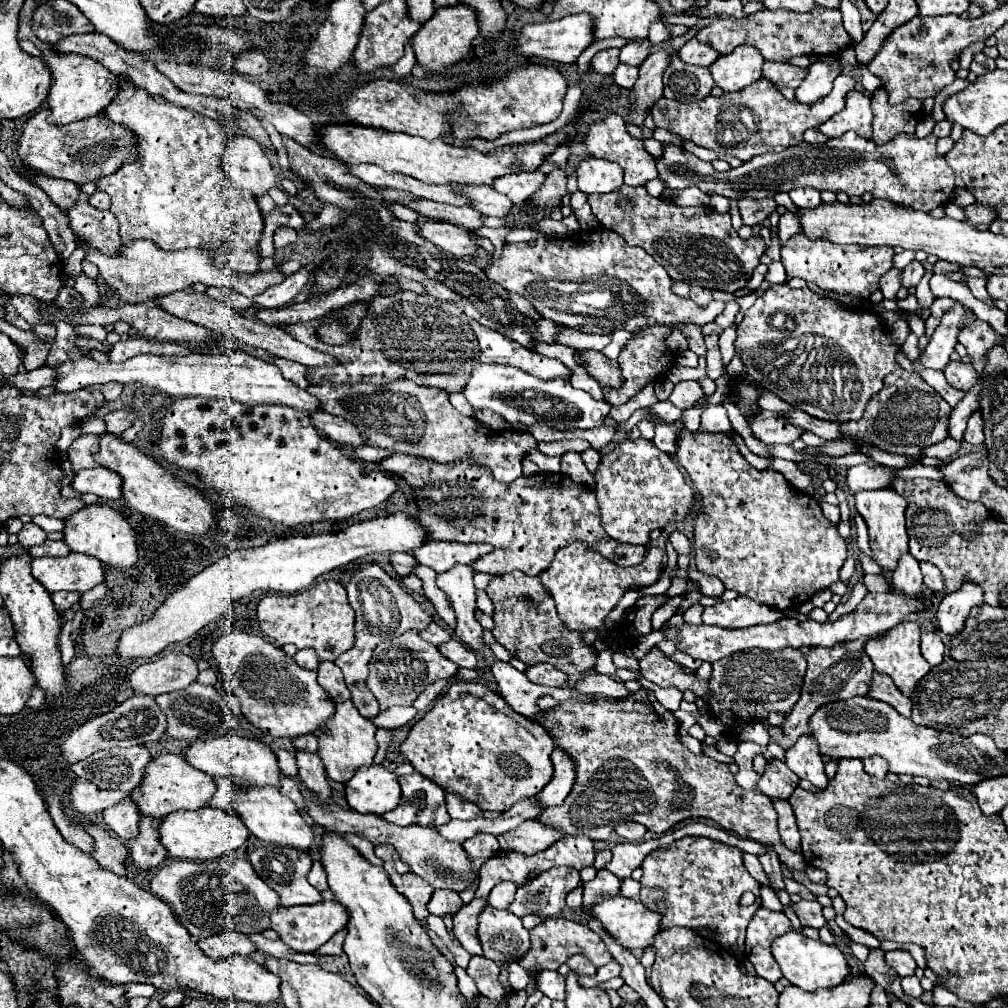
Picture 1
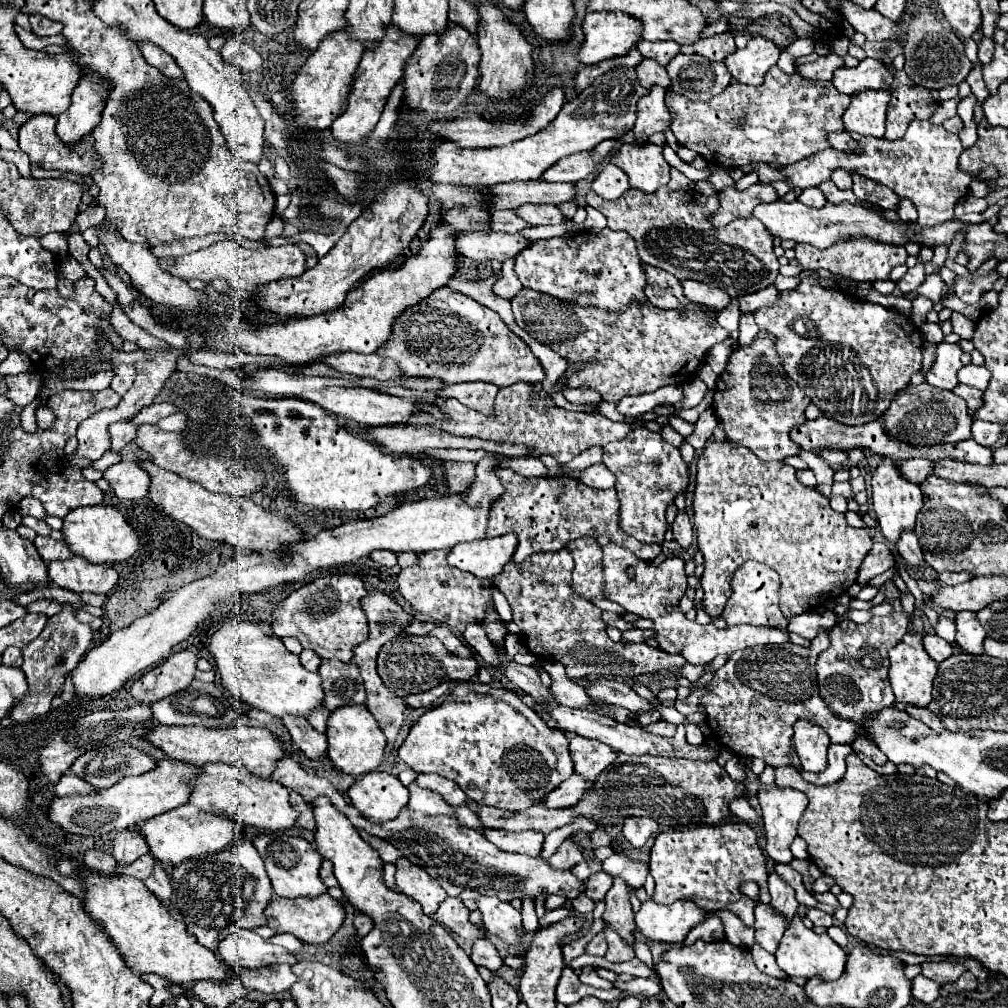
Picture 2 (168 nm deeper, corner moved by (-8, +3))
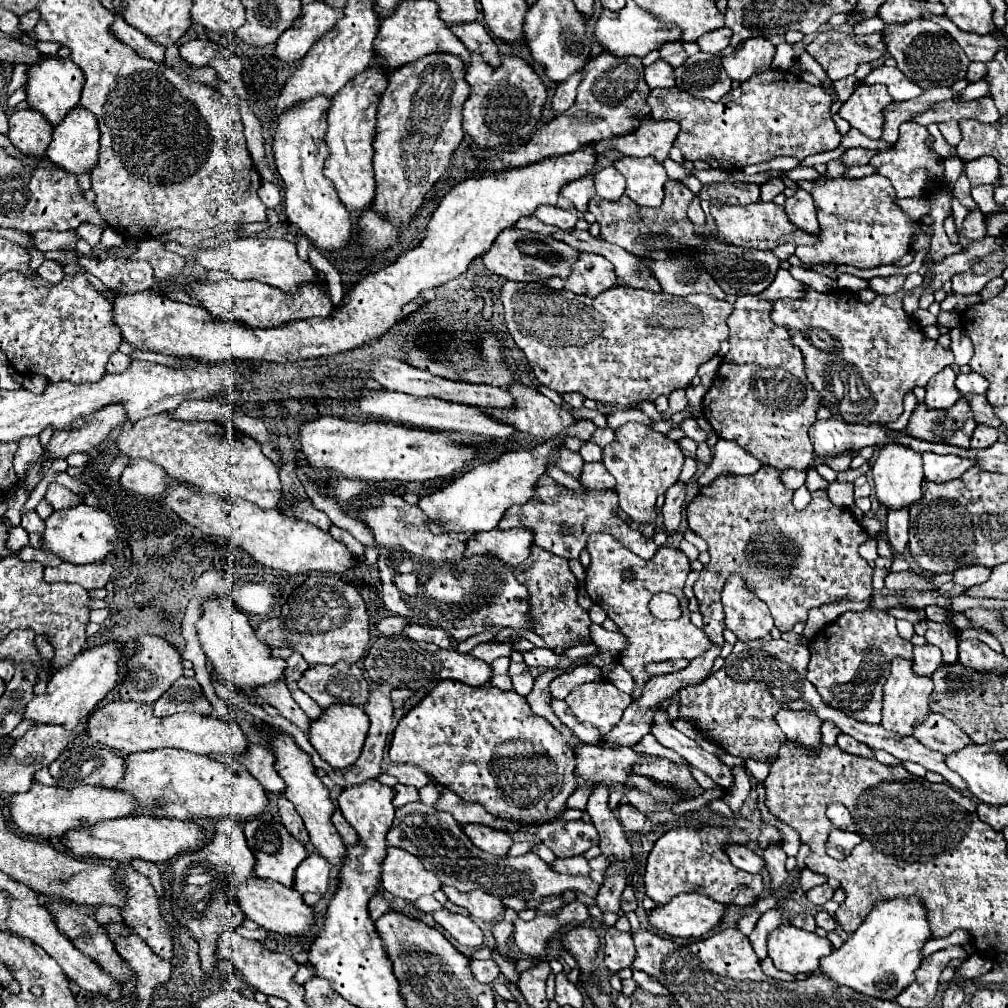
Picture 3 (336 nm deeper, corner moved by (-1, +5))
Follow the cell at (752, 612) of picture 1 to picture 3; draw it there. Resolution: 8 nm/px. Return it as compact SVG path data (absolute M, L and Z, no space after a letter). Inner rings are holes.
M731 574L721 590L721 604L725 610L725 626L735 632L739 640L765 638L773 630L773 616L763 600L747 588L743 576Z

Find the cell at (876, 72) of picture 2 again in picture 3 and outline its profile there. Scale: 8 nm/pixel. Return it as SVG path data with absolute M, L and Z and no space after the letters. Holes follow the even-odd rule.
M877 66L867 74L867 78L863 82L887 86L887 92L893 96L893 100L899 100L899 102L911 100L911 98L917 98L919 94L923 94L923 90L917 84L911 84L911 80L899 68Z

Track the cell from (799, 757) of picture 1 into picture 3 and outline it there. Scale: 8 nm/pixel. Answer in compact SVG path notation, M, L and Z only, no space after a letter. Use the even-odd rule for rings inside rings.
M781 710L777 724L787 740L795 740L803 748L817 748L821 744L821 720L813 712Z

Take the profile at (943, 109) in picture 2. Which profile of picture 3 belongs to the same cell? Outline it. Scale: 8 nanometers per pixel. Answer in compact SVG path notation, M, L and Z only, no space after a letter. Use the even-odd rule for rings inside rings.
M985 80L967 84L967 88L955 98L955 102L969 102L969 100L975 100L975 98L981 98L981 96L987 96L987 82Z

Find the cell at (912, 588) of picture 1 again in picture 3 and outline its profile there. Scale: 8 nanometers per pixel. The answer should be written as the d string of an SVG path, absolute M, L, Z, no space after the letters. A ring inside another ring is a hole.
M891 510L887 514L887 542L897 554L907 550L907 530L909 530L909 510Z

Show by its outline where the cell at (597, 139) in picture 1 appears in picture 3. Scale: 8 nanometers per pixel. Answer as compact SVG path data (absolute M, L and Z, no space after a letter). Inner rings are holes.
M619 158L613 166L625 176L625 194L639 206L659 206L663 200L663 184L667 182L667 172L663 164L645 158Z

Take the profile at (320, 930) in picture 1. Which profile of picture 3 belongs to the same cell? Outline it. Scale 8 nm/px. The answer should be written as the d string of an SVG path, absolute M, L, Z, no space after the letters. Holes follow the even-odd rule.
M253 876L247 884L237 884L233 896L233 900L241 906L243 914L267 932L283 936L305 936L315 924L315 910L305 904L301 894L295 892L295 888L285 888L283 884L275 884L273 880L261 880Z

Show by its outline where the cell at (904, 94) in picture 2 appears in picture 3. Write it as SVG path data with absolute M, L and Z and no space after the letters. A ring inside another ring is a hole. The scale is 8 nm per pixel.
M936 86L925 90L925 92L914 99L905 100L905 102L891 102L885 110L885 124L883 124L883 140L893 144L899 138L899 126L907 120L913 120L915 116L923 114L937 102L943 100L952 100L959 96L958 92L953 91L950 87Z

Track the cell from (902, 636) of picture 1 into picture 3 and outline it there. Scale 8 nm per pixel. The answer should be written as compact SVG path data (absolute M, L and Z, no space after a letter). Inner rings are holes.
M895 658L891 662L891 674L885 682L885 700L883 700L883 728L893 730L901 736L911 736L913 724L927 716L929 712L929 694L933 692L933 680L929 676L915 676L913 660Z

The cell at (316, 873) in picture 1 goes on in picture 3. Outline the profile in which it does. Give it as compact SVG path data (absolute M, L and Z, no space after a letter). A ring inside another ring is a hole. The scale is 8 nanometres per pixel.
M309 854L303 864L295 870L295 890L305 892L321 892L325 894L329 888L329 864L319 854Z

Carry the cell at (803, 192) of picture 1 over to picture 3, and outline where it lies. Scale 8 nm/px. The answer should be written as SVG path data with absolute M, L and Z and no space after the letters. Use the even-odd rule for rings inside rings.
M797 190L785 202L785 212L789 220L805 232L819 232L817 216L815 216L815 200L805 190Z

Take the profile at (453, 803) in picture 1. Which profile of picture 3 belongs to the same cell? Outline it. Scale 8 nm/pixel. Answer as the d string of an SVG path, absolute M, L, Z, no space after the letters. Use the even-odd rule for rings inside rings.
M393 764L387 768L389 774L393 774L395 778L399 778L401 784L409 784L409 786L415 786L417 790L421 790L423 786L427 784L435 784L421 768L415 768L411 764Z

